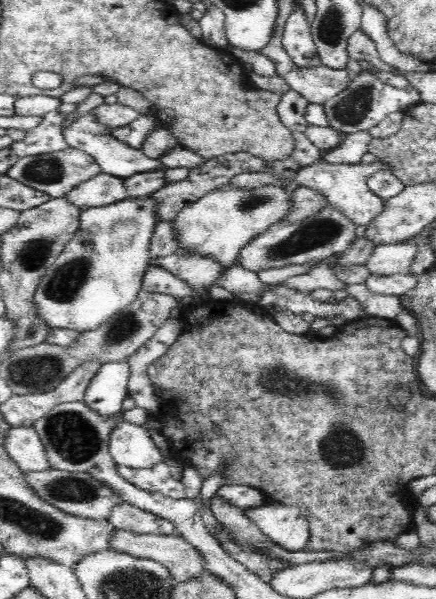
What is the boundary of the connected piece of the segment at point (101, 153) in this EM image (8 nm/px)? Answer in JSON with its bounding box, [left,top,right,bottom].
[62,110,164,179]

